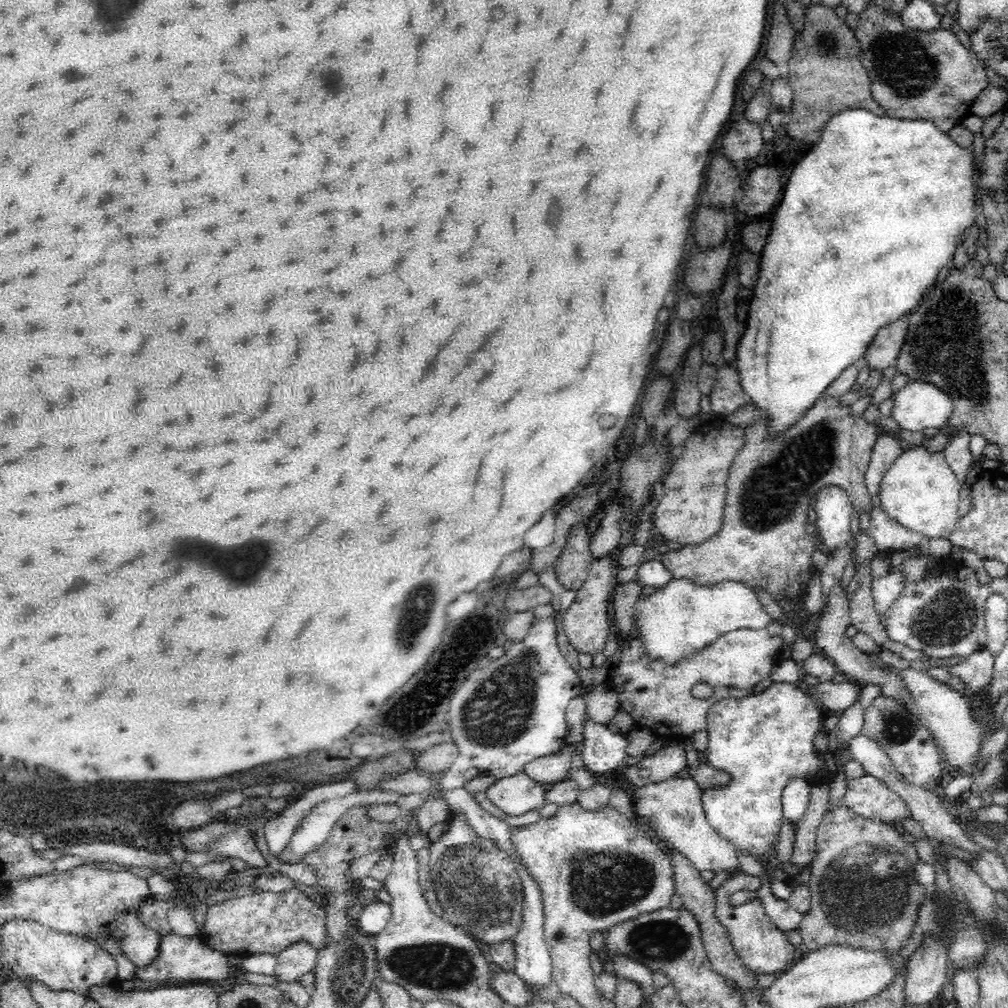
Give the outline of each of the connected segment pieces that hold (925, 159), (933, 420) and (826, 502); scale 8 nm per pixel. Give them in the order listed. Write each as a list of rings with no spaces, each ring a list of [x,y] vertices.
[[[842,110],[836,116],[832,116],[822,132],[820,142],[792,166],[790,178],[784,182],[784,192],[780,198],[780,204],[774,208],[772,216],[772,228],[766,240],[766,246],[762,250],[760,260],[760,276],[754,288],[754,296],[750,302],[748,312],[748,326],[744,334],[740,336],[738,348],[736,348],[736,364],[738,364],[738,376],[740,386],[748,398],[750,404],[762,412],[762,416],[768,420],[768,432],[770,436],[784,434],[790,426],[794,426],[816,402],[824,396],[826,388],[832,386],[832,382],[858,358],[862,358],[874,340],[874,336],[880,332],[880,328],[896,322],[904,314],[916,310],[922,304],[922,298],[932,288],[934,282],[938,282],[938,272],[942,272],[942,266],[948,266],[952,260],[956,246],[960,240],[964,240],[964,232],[968,226],[976,222],[976,180],[980,178],[980,162],[974,158],[974,148],[962,148],[958,146],[948,134],[940,132],[932,122],[926,120],[896,120],[888,116],[876,116],[866,110]]]
[[[910,382],[894,398],[892,420],[902,430],[924,432],[926,428],[942,428],[954,410],[952,398],[934,384]]]
[[[838,486],[822,488],[814,498],[814,514],[816,514],[816,528],[820,534],[820,552],[832,554],[836,548],[850,546],[852,548],[852,504],[848,494]]]

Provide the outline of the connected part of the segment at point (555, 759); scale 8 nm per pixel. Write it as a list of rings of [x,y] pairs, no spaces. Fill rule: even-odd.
[[[584,742],[574,748],[574,746],[566,746],[552,754],[552,756],[544,756],[540,760],[534,760],[530,764],[524,766],[524,774],[528,774],[534,782],[542,782],[546,786],[552,786],[556,782],[562,782],[566,778],[570,778],[570,770],[572,770],[572,756],[574,752],[584,752]]]

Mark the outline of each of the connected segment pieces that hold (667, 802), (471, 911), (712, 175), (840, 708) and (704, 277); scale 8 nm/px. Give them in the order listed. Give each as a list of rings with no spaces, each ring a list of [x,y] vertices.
[[[670,778],[666,782],[648,782],[644,786],[638,786],[632,800],[634,816],[636,818],[648,818],[648,824],[656,828],[658,838],[666,842],[670,848],[678,850],[682,856],[686,856],[696,870],[712,870],[712,872],[724,872],[724,870],[740,870],[738,864],[738,850],[732,842],[724,840],[708,822],[704,806],[702,806],[702,788],[692,778]]]
[[[462,812],[448,820],[448,832],[430,846],[430,872],[436,896],[448,922],[462,926],[484,948],[504,940],[516,940],[522,926],[524,890],[516,864],[494,840],[484,840],[468,826]]]
[[[720,152],[710,160],[710,170],[706,176],[704,190],[700,192],[700,206],[728,208],[742,196],[740,176],[736,164],[728,162]]]
[[[820,682],[810,686],[810,698],[816,700],[828,714],[846,712],[850,706],[856,704],[862,688],[852,682],[836,684],[836,682]]]
[[[724,238],[722,244],[714,246],[714,248],[700,248],[700,254],[692,256],[692,260],[686,264],[686,272],[684,272],[684,282],[688,286],[688,290],[694,296],[704,296],[708,292],[714,292],[718,288],[722,288],[724,278],[728,274],[728,270],[732,268],[730,262],[730,254],[732,254],[732,244]]]

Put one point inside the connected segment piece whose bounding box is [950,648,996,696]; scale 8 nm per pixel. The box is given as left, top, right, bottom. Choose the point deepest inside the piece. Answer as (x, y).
(976, 672)

